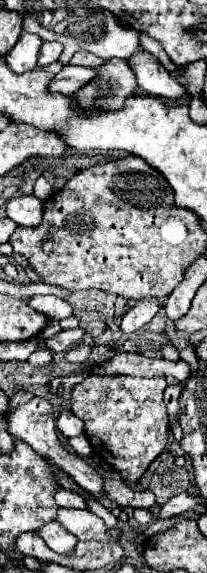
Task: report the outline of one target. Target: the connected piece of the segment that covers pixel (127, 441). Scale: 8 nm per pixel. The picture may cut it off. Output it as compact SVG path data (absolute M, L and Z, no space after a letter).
M90 374L72 392L72 412L84 420L84 434L90 440L94 454L110 464L124 480L136 482L148 470L148 466L162 454L168 442L168 412L164 404L164 378L142 378L142 386L136 386L138 378L130 376L96 376Z

